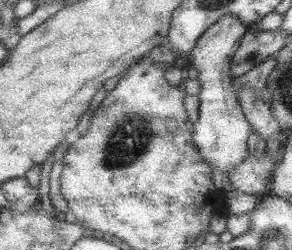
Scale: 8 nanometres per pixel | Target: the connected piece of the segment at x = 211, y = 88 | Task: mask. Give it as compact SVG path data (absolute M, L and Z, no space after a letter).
M220 16L201 34L187 55L190 67L196 70L195 80L200 84L199 93L196 95L199 101L198 115L192 126L191 141L209 167L216 167L226 176L248 152L246 139L250 134L249 124L239 108L237 96L230 83L234 78L230 73L231 57L247 28L248 26L238 22L234 16Z

